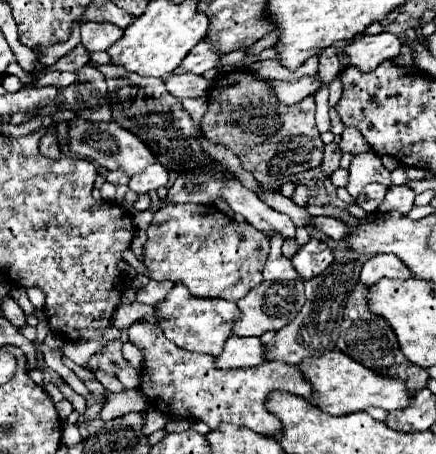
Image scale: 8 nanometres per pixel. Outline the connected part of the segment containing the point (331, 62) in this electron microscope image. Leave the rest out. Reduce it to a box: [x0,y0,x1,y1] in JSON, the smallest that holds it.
[319,48,341,84]

